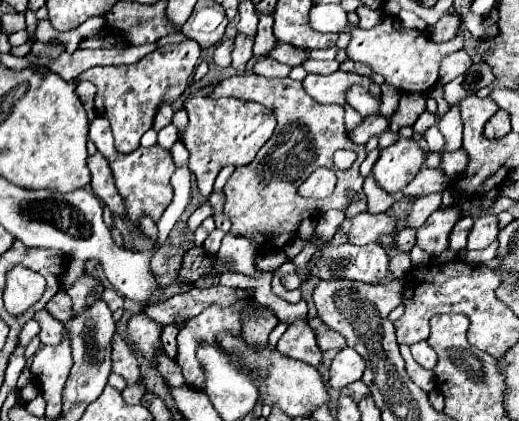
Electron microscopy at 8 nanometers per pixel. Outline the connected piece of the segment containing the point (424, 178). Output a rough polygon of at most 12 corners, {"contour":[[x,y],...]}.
{"contour":[[421,168],[403,194],[427,196],[449,186],[443,170]]}

